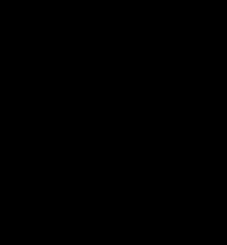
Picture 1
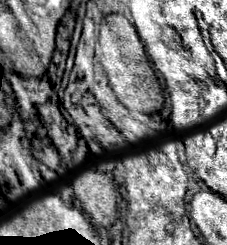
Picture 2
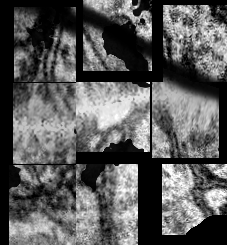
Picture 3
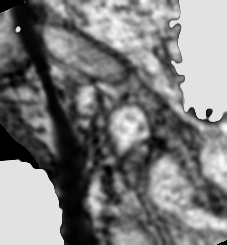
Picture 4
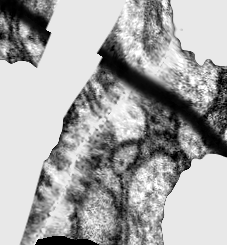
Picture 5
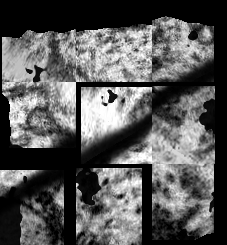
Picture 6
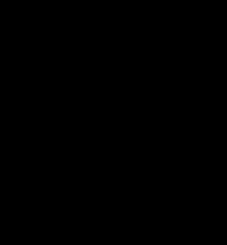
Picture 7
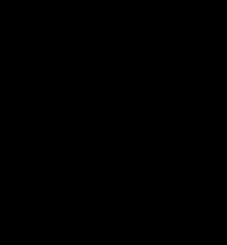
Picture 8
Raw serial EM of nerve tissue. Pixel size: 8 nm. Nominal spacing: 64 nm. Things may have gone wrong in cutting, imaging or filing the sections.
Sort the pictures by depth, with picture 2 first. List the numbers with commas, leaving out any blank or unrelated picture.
2, 3, 5, 4, 6

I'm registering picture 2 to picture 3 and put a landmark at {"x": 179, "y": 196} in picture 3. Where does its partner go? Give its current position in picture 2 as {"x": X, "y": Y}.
{"x": 171, "y": 202}

